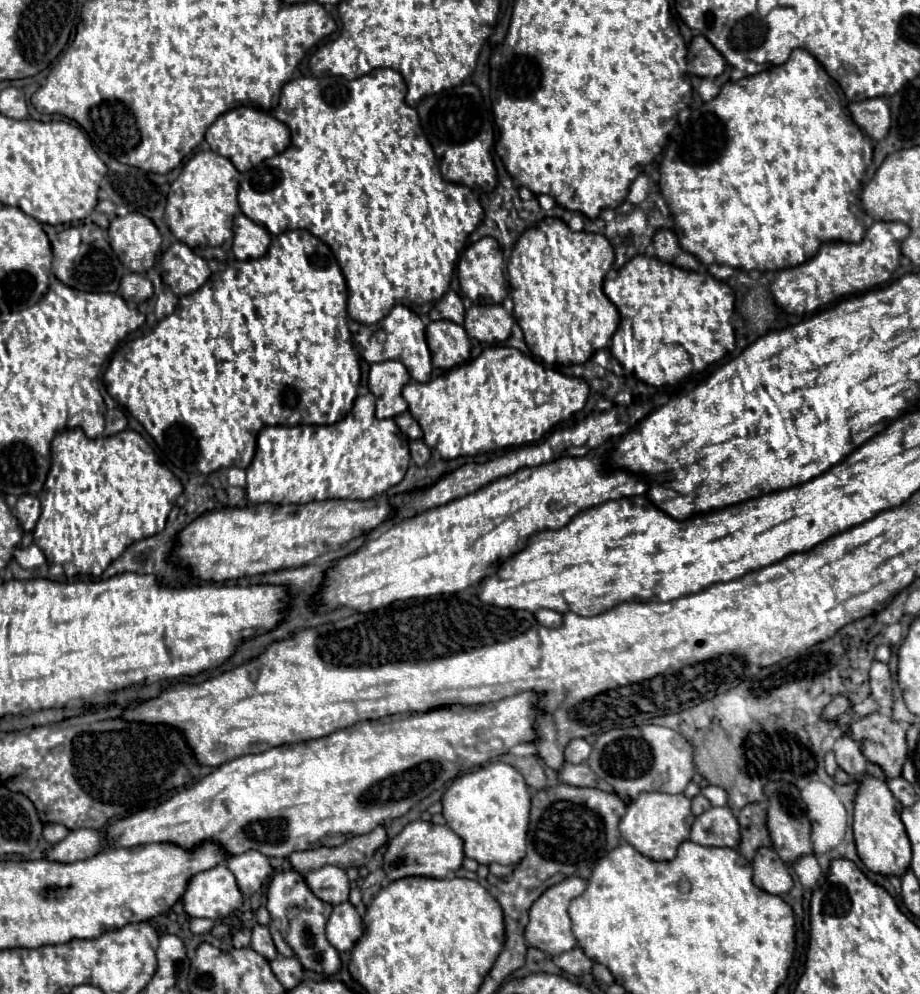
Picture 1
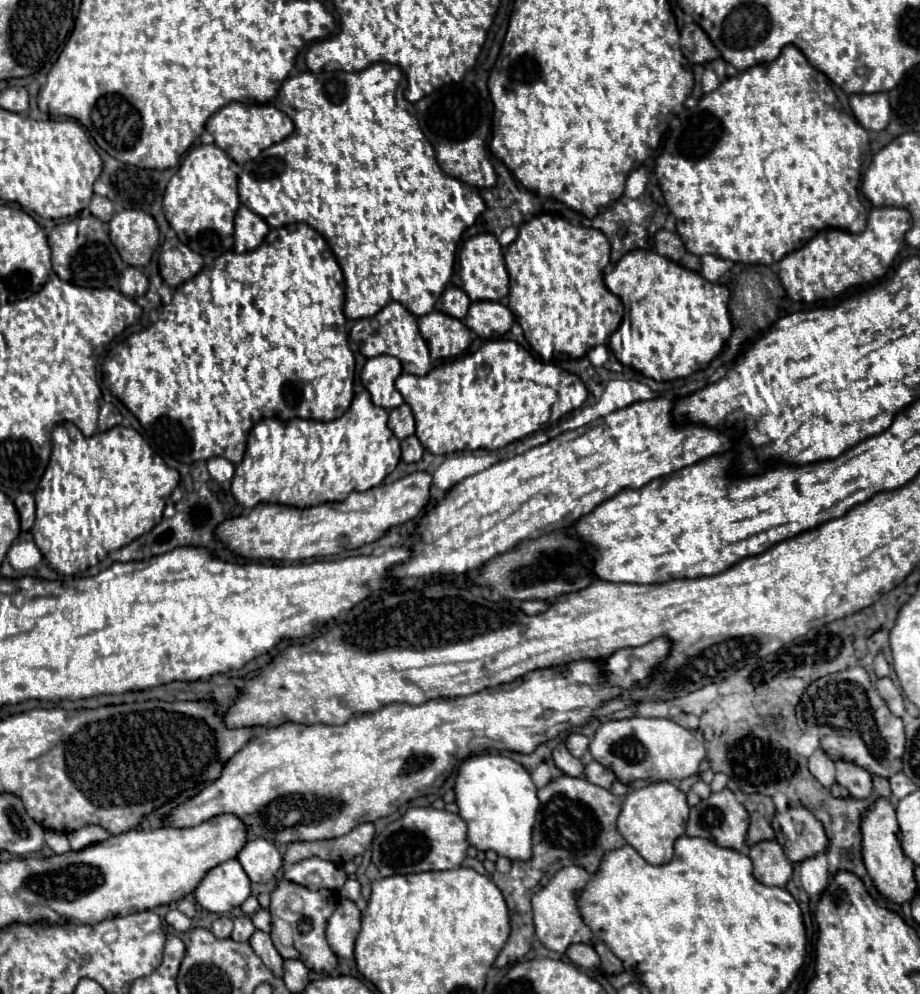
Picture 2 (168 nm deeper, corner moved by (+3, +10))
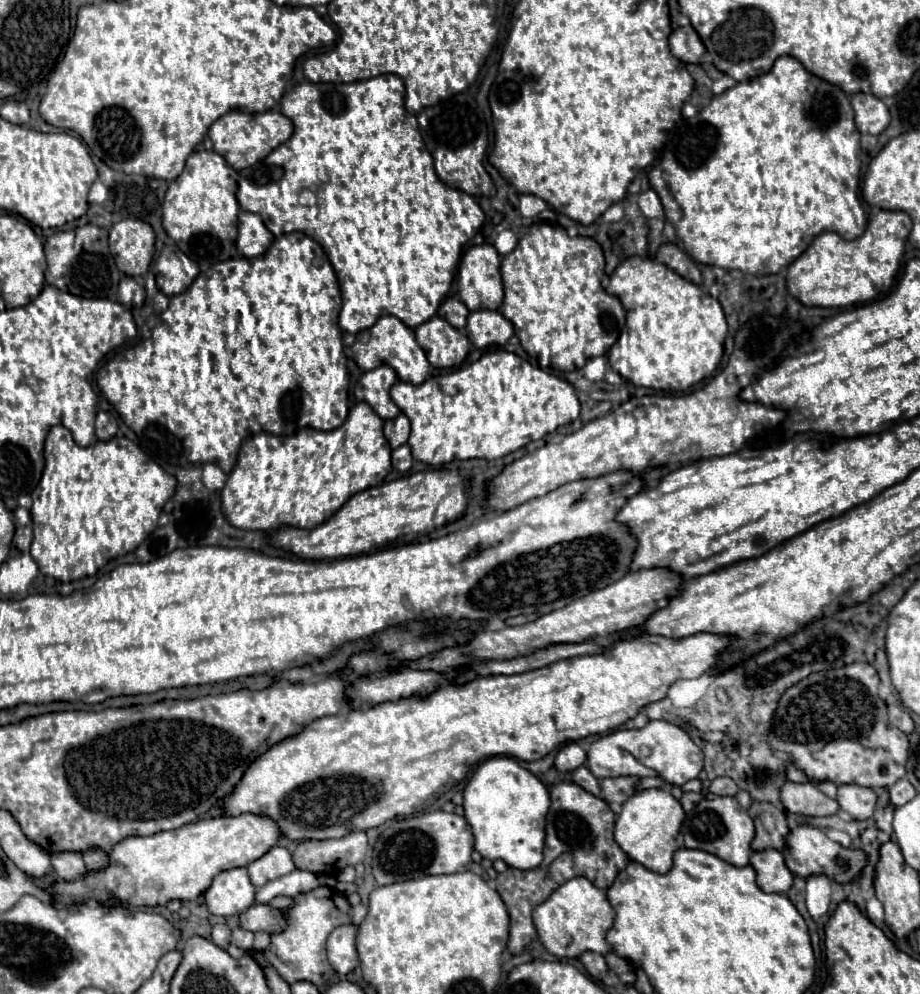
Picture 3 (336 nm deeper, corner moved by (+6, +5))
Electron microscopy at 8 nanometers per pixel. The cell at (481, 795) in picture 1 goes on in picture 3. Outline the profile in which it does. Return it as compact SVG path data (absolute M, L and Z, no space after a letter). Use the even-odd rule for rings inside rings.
M489 757L477 765L463 791L465 819L475 837L475 849L495 861L503 859L515 869L533 869L543 861L547 787L511 757Z

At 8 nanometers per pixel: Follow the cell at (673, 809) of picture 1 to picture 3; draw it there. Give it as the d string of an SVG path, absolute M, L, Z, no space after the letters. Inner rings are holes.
M645 789L635 793L623 803L623 811L615 821L615 841L629 855L629 859L641 863L649 871L667 873L673 865L673 853L677 849L677 833L685 819L681 803L665 789Z

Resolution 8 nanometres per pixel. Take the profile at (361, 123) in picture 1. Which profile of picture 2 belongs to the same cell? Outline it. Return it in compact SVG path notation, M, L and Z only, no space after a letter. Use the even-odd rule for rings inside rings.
M378 62L366 70L350 72L350 74L348 72L322 72L322 80L320 80L320 76L316 76L312 72L302 72L298 76L284 80L284 86L280 88L280 92L276 96L276 108L280 108L284 114L288 114L292 118L294 132L286 140L262 150L256 160L250 160L248 164L244 164L242 174L238 178L238 194L240 194L242 204L248 206L258 216L262 216L270 226L280 228L280 226L294 224L294 222L306 222L308 226L312 226L326 238L326 242L330 244L330 248L342 268L342 274L344 274L344 314L350 320L372 318L376 312L380 312L392 300L400 302L414 316L428 314L434 308L436 300L440 298L440 294L444 292L444 286L448 284L448 280L452 276L454 258L456 258L456 250L458 250L462 232L466 228L470 228L486 208L478 190L474 190L472 186L468 186L456 178L450 178L450 176L444 178L444 172L440 170L440 166L436 162L434 148L430 146L430 142L426 140L426 136L422 134L422 130L418 126L416 108L414 108L414 104L410 104L404 98L404 88L406 88L404 72L398 66L386 64L386 62Z

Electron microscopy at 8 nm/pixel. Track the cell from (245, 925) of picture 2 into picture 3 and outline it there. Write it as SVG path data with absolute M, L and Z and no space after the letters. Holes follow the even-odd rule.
M235 927L231 943L237 945L237 947L241 947L241 949L251 949L253 947L253 933L245 931L243 927Z

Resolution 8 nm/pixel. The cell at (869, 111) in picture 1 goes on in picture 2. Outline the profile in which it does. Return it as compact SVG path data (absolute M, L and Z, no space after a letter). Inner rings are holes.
M884 92L880 94L852 94L850 108L856 120L866 130L884 130L890 122L890 102Z

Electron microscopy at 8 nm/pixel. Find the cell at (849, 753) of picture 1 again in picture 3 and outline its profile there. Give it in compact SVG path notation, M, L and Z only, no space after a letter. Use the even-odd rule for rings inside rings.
M849 783L837 787L837 801L841 809L851 815L851 819L869 819L875 809L877 795L869 787Z

